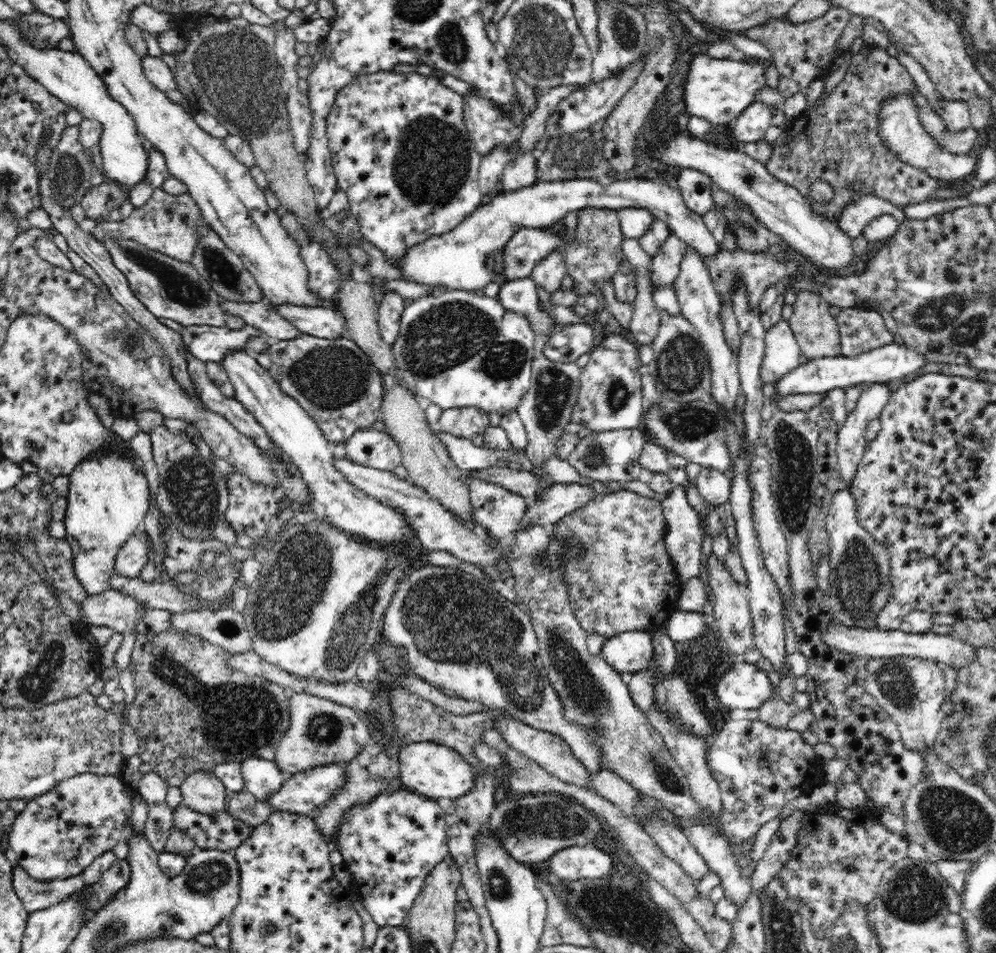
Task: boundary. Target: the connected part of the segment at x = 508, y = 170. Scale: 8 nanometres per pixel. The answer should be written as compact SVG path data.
M530 151L520 153L502 172L500 184L503 192L514 192L536 183L536 159Z

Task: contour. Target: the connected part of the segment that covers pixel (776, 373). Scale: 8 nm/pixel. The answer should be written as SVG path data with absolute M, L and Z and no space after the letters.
M782 319L767 330L765 336L765 355L760 367L764 384L778 381L792 369L800 366L801 348L793 335L789 322Z

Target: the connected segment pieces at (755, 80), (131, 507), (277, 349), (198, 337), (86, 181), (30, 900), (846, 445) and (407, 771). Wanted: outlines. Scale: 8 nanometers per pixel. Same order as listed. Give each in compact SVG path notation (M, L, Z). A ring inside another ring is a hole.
M697 55L691 61L690 70L688 70L688 81L686 82L686 110L692 116L699 116L716 125L730 126L737 119L737 116L748 108L759 96L760 92L767 87L766 69L770 66L764 65L760 60L731 60L715 59L706 55Z
M109 450L76 466L69 474L69 481L63 540L72 549L76 579L86 592L95 595L108 590L111 578L119 575L116 572L116 556L148 512L150 486L136 464Z
M302 333L294 340L274 340L267 350L271 367L267 370L279 384L284 394L291 396L312 417L326 440L339 444L346 443L362 430L371 429L380 420L380 404L384 396L384 381L378 369L356 343L350 339L322 339Z
M208 325L182 327L183 341L187 350L202 362L221 363L232 351L246 351L252 354L252 350L247 348L248 341L252 337L259 337L263 332L256 327L244 325L240 330L232 330L228 327L210 327Z
M79 125L64 126L64 130L60 132L60 140L53 148L51 154L51 165L49 174L51 180L51 187L53 190L53 200L55 200L63 208L70 208L76 202L80 203L82 194L90 188L96 186L104 180L104 174L99 171L99 168L92 162L91 158L88 159L85 148L79 141L80 129Z
M19 864L12 868L12 889L28 913L59 904L66 896L86 886L83 873L64 880L42 881L32 878Z
M889 382L864 385L861 388L860 398L856 402L856 408L848 413L844 425L838 429L836 473L847 486L851 485L867 446L864 437L865 429L872 420L879 418L892 393L894 392L891 391Z
M409 742L398 751L397 757L404 787L426 799L450 798L453 801L474 788L476 770L460 753L444 745Z

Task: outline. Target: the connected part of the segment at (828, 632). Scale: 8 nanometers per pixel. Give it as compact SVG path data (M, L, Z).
M830 622L821 638L826 644L835 646L842 652L872 658L888 658L888 656L908 656L936 661L945 668L959 668L972 664L977 648L967 641L956 639L953 635L939 635L932 631L924 634L908 634L900 629L862 629L846 627L838 622Z

